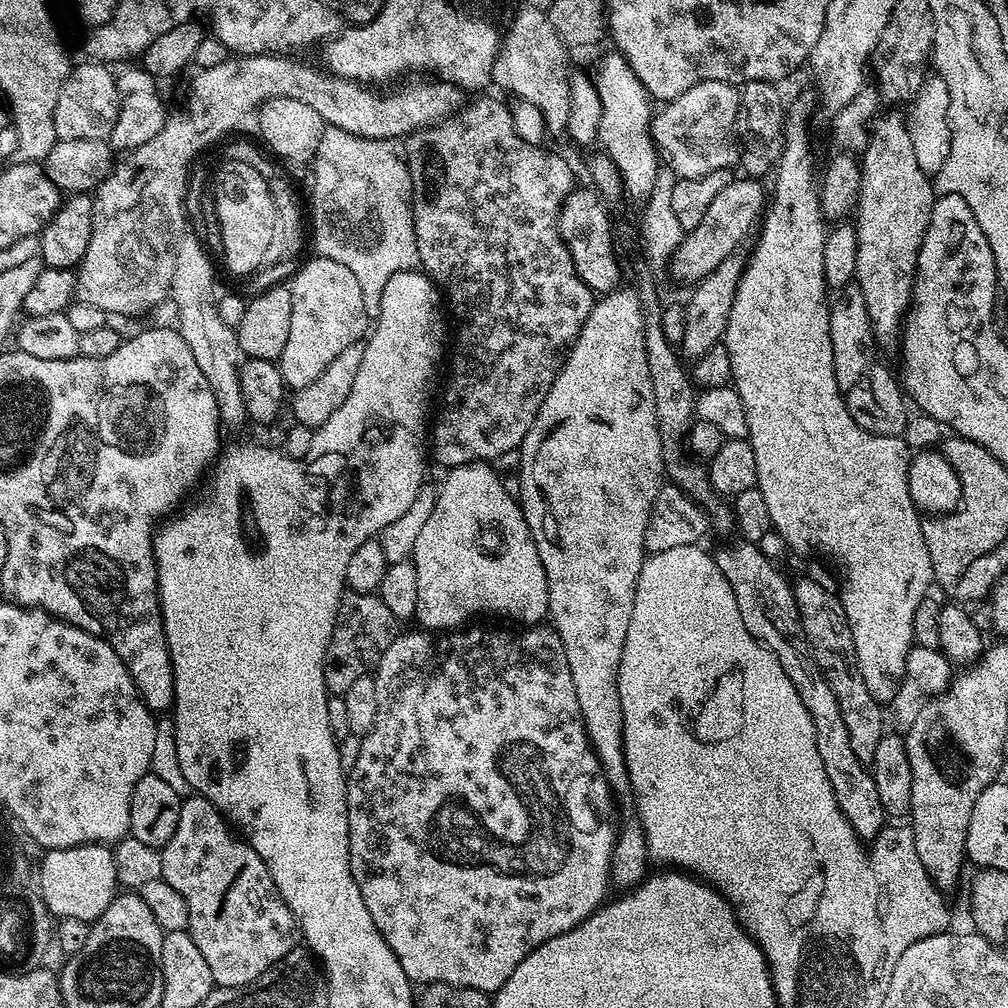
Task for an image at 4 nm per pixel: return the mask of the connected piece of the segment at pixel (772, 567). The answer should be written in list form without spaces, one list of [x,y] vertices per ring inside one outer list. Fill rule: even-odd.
[[[735,543],[714,552],[714,559],[718,570],[726,574],[726,582],[730,582],[734,598],[738,598],[738,614],[742,614],[742,622],[746,622],[746,630],[750,630],[759,644],[765,644],[776,655],[778,662],[782,662],[782,670],[786,670],[786,678],[794,682],[794,690],[798,690],[798,698],[802,698],[802,706],[806,706],[806,714],[810,714],[810,722],[814,722],[818,756],[822,758],[831,789],[834,790],[845,818],[850,821],[859,838],[875,839],[886,822],[877,784],[867,765],[851,749],[850,736],[846,721],[842,718],[842,709],[838,707],[838,698],[834,698],[830,682],[826,682],[822,670],[817,666],[816,657],[813,656],[802,630],[792,584],[782,573],[776,572],[777,565],[765,558],[757,545]]]

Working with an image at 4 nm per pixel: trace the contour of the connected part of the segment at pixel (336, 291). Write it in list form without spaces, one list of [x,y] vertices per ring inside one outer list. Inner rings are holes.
[[[313,255],[296,272],[296,277],[290,281],[290,335],[286,337],[286,350],[282,350],[278,361],[280,373],[284,375],[285,385],[289,389],[305,388],[346,350],[346,346],[354,346],[365,339],[370,328],[370,313],[362,302],[362,290],[354,273],[342,262],[334,262],[325,256]]]

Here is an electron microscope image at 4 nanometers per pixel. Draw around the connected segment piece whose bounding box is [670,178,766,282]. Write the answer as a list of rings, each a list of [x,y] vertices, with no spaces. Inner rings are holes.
[[[734,178],[726,190],[721,190],[715,196],[714,202],[706,206],[706,214],[698,226],[686,232],[685,238],[672,252],[671,267],[684,280],[699,282],[706,274],[710,274],[722,262],[722,258],[730,258],[741,247],[740,243],[748,236],[752,227],[757,227],[756,215],[763,213],[766,208],[766,194],[764,198],[763,183],[760,180]]]

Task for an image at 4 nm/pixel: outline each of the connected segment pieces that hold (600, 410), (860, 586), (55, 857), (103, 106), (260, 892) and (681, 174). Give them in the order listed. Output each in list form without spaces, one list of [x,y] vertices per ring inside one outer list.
[[[624,287],[601,295],[593,303],[580,335],[564,357],[564,365],[518,449],[518,503],[546,570],[547,619],[562,638],[584,729],[592,751],[596,753],[599,771],[608,779],[608,787],[613,793],[627,793],[632,786],[624,757],[624,719],[622,702],[618,698],[618,674],[626,646],[626,630],[634,614],[638,574],[646,559],[644,531],[666,468],[654,406],[654,386],[646,362],[644,306],[635,287]]]
[[[811,91],[809,92],[802,93],[793,104],[791,101],[787,109],[784,125],[784,152],[774,169],[776,194],[773,198],[771,195],[766,214],[768,218],[765,222],[763,219],[760,228],[762,232],[756,242],[756,249],[753,250],[752,256],[750,252],[744,265],[744,273],[738,282],[738,290],[734,294],[734,306],[730,310],[730,318],[722,343],[724,349],[730,354],[731,383],[745,406],[749,422],[747,441],[754,450],[754,462],[758,462],[756,487],[762,490],[762,498],[766,498],[766,507],[770,510],[772,527],[784,539],[785,545],[791,551],[793,548],[794,551],[801,552],[804,556],[810,555],[811,552],[817,552],[820,556],[828,556],[831,552],[836,555],[836,564],[840,567],[841,574],[844,575],[844,589],[839,589],[838,595],[854,638],[858,670],[862,674],[862,680],[866,682],[866,690],[870,690],[870,694],[876,700],[887,702],[895,698],[896,691],[900,688],[900,679],[903,681],[906,676],[906,658],[914,646],[912,639],[914,610],[918,610],[918,602],[922,602],[922,598],[929,595],[933,587],[932,563],[924,541],[922,516],[910,496],[908,485],[910,451],[908,452],[907,446],[903,444],[905,441],[899,436],[875,436],[862,430],[862,426],[858,426],[854,418],[850,418],[845,393],[834,378],[834,350],[830,346],[830,318],[828,317],[830,289],[822,270],[822,246],[826,235],[826,221],[820,205],[818,176],[817,173],[816,176],[812,173],[812,142],[808,138],[808,115],[814,112],[814,96]]]
[[[79,844],[73,848],[53,848],[43,853],[44,861],[38,864],[38,882],[40,878],[39,899],[52,913],[53,917],[65,920],[66,918],[78,918],[95,922],[104,913],[106,906],[118,894],[116,883],[116,871],[114,870],[114,858],[112,848],[102,844]]]
[[[100,62],[76,65],[69,71],[59,90],[55,102],[54,124],[57,139],[90,138],[91,140],[108,140],[118,118],[121,91],[116,87],[116,78],[111,67]]]
[[[192,794],[181,803],[178,814],[178,826],[174,829],[174,838],[160,849],[162,858],[162,879],[170,882],[182,898],[186,898],[188,927],[186,931],[194,938],[194,946],[206,958],[210,965],[212,983],[217,988],[246,986],[254,982],[270,966],[274,966],[286,954],[290,954],[298,944],[298,929],[292,911],[278,894],[266,862],[258,858],[256,851],[247,840],[241,838],[230,827],[223,812],[199,794]]]
[[[724,80],[698,82],[678,98],[667,101],[655,113],[650,136],[659,155],[668,159],[667,167],[681,180],[702,178],[714,170],[731,169],[740,159],[736,138],[736,119],[740,94],[737,85]]]

